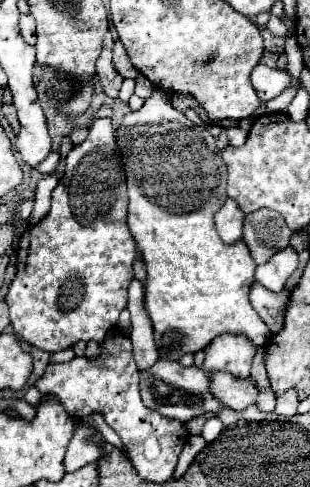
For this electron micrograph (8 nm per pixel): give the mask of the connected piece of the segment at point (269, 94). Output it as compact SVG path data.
M259 63L251 71L251 85L263 103L275 99L281 91L285 91L289 87L289 83L291 83L291 77L287 71L271 69L263 63Z

